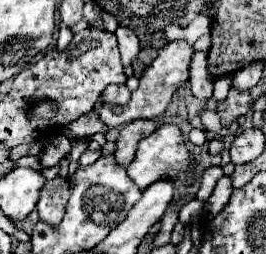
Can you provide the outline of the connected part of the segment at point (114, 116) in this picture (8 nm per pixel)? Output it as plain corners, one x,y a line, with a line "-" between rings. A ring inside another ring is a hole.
203,34
193,44
189,44
185,40
169,42
159,52
159,56
145,68
145,72
143,72
143,76
139,80
139,88
131,94
131,100
125,106
111,106
111,104
103,104
101,106
99,114
101,114
103,122
109,128
119,128
119,126
129,124
129,122
133,122
137,118
157,118
157,116
163,116
163,112
171,104
171,96
175,94
175,90
189,80
189,64
191,64
193,54
195,52
207,52
209,48
211,48
211,36
209,34

